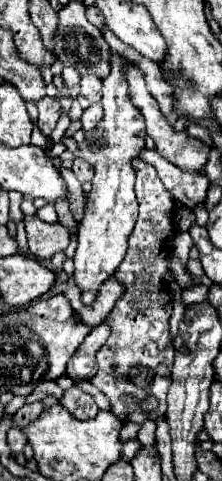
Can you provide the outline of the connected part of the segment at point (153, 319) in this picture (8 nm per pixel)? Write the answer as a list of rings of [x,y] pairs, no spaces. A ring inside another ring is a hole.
[[[135,158],[133,170],[137,174],[137,202],[139,202],[139,218],[129,236],[127,254],[113,274],[113,278],[125,288],[125,292],[115,302],[109,316],[103,320],[105,326],[111,328],[107,342],[97,352],[97,366],[99,372],[91,378],[91,384],[97,386],[111,402],[111,412],[121,422],[137,422],[143,424],[147,418],[157,420],[165,416],[167,406],[167,390],[171,382],[171,368],[173,368],[173,338],[169,334],[169,318],[171,318],[171,296],[165,288],[165,274],[169,272],[169,254],[173,254],[173,240],[177,236],[175,228],[175,204],[173,196],[165,190],[157,172],[147,162]],[[115,366],[115,372],[111,370]],[[135,366],[147,368],[153,372],[151,382],[141,388],[133,378],[131,370]],[[129,394],[133,400],[141,400],[145,396],[155,396],[159,406],[151,414],[141,414],[133,400],[123,400]]]

